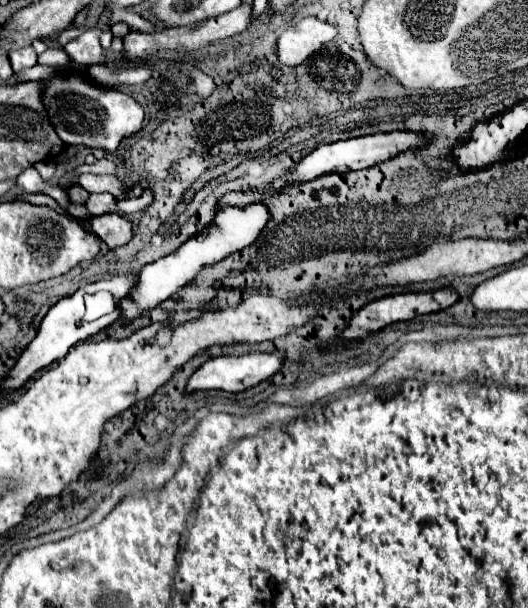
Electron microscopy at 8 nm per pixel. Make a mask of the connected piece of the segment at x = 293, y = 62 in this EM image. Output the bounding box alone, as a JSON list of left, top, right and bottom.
[278,16,336,66]

